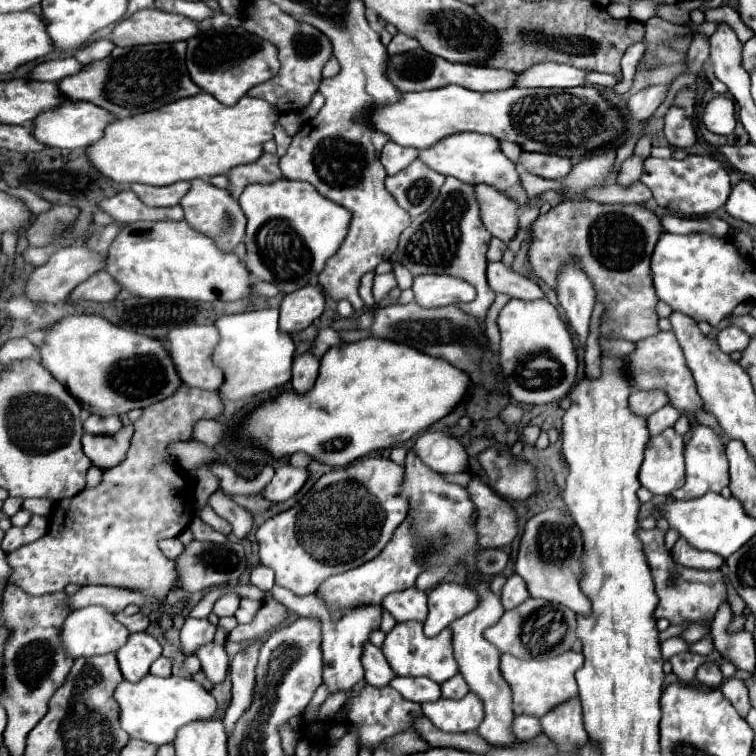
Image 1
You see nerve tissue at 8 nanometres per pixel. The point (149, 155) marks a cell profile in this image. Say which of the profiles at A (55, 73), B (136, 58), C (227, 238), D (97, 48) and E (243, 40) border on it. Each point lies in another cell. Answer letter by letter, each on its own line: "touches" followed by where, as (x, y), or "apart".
A: apart
B: touches (158, 107)
C: touches (199, 178)
D: apart
E: touches (219, 101)

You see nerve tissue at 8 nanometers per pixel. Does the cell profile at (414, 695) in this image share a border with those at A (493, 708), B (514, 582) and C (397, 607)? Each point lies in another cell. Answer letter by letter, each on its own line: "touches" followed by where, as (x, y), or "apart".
A: apart
B: apart
C: apart

